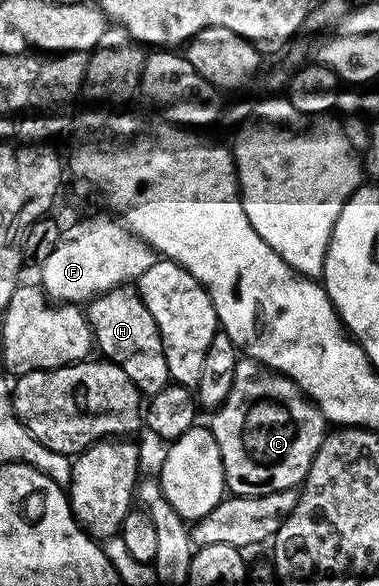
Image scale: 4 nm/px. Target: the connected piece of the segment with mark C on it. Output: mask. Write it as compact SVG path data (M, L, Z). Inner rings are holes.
M244 357L243 359L237 360L236 366L234 367L234 383L232 384L230 395L226 395L224 402L214 410L211 417L212 422L210 422L210 428L214 439L217 440L218 448L221 451L227 492L234 497L270 495L274 491L286 491L287 489L296 489L297 487L303 486L306 475L310 471L310 463L314 463L314 455L318 455L318 447L324 442L326 436L326 422L320 408L288 377L284 377L281 373L276 373L272 369L267 369L266 366L258 363L252 357Z

